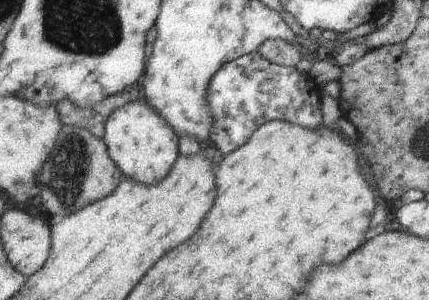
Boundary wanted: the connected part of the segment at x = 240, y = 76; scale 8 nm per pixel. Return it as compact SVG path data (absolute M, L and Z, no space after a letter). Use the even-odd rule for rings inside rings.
M258 52L228 62L212 76L212 80L208 82L208 90L206 90L206 104L212 114L210 140L222 154L228 155L240 148L242 144L246 144L248 138L254 134L254 130L270 120L286 120L286 122L316 130L316 128L320 128L320 124L323 124L320 104L321 92L320 86L308 73L298 72L295 67L275 65L264 59Z

